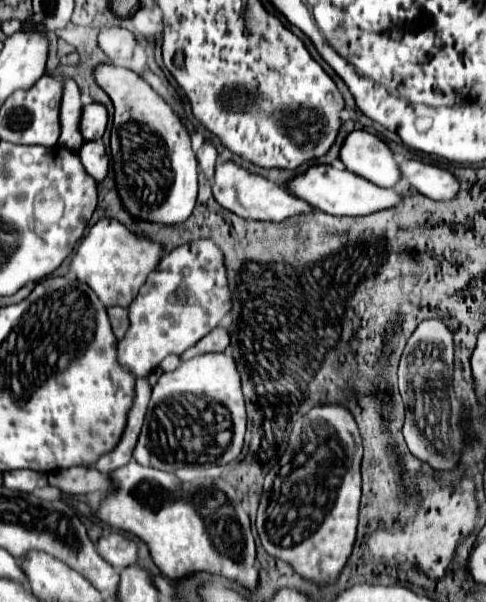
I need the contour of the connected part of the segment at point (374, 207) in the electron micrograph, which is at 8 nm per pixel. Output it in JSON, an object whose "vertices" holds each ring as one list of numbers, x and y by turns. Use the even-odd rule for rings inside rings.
{"vertices":[[318,165,310,167,304,175,298,175,288,183,288,189,304,199,310,201,312,207,318,207,320,211,336,217,366,217,378,211,386,211,396,207,398,203,404,201,404,197,396,189,382,189,350,171,340,171,330,165]]}

